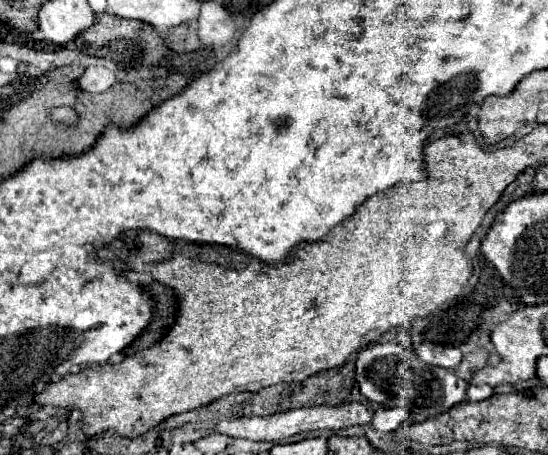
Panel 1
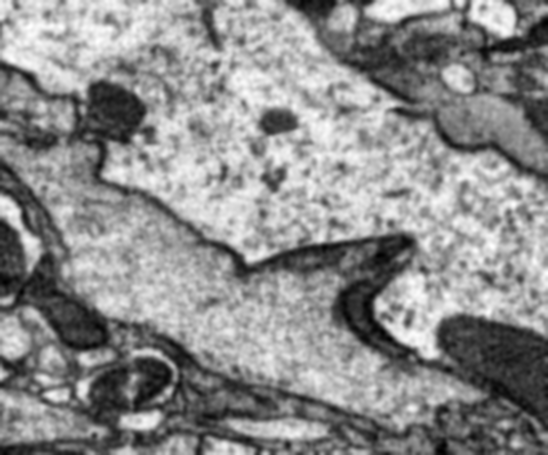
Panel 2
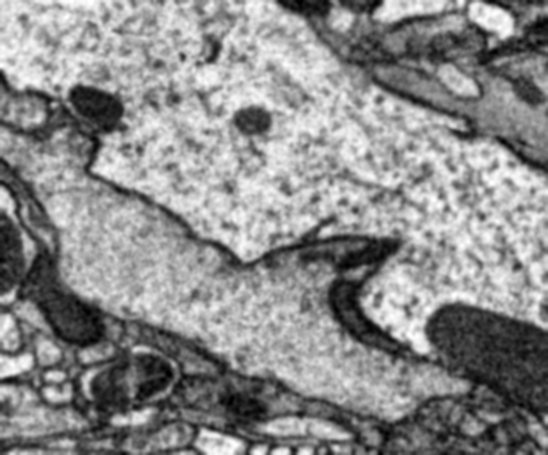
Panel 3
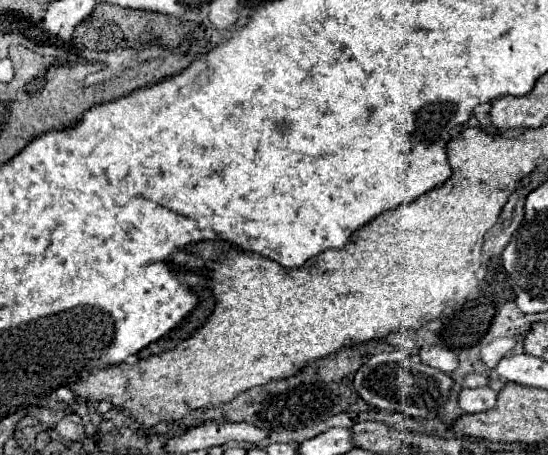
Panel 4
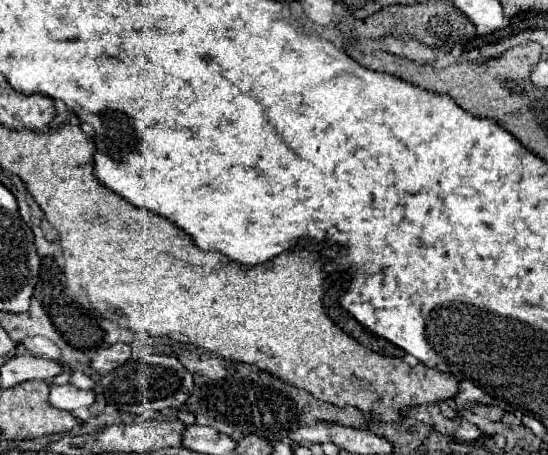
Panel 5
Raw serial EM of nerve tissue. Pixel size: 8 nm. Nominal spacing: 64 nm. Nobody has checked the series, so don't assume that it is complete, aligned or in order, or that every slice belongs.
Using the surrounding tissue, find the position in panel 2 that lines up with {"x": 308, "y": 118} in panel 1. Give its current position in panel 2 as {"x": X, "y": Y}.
{"x": 252, "y": 117}

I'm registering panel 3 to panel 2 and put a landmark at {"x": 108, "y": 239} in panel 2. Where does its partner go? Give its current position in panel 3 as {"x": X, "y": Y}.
{"x": 109, "y": 234}

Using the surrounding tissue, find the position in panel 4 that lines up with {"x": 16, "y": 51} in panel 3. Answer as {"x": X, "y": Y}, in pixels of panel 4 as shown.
{"x": 519, "y": 55}

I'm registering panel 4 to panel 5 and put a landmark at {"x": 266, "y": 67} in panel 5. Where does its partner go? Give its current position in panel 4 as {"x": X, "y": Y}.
{"x": 281, "y": 67}

